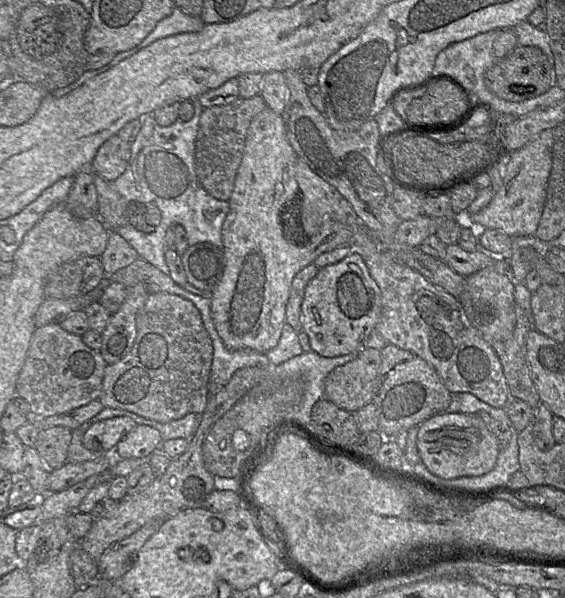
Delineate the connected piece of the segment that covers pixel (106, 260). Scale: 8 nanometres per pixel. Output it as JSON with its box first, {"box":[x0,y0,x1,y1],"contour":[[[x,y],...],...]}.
{"box":[91,231,138,274],"contour":[[[110,231],[105,250],[100,256],[91,257],[98,258],[103,274],[112,274],[133,263],[138,258],[138,254],[122,236]]]}

